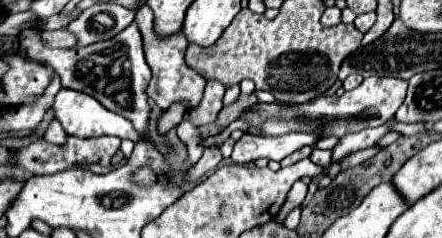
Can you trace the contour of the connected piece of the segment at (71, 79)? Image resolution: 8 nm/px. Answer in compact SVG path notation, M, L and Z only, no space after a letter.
M131 22L115 38L99 44L89 44L87 48L48 48L43 45L40 33L33 30L25 30L19 40L19 55L51 64L61 78L61 88L85 92L117 114L121 114L121 104L147 104L145 90L151 80L151 70L145 62L141 32L135 22Z

